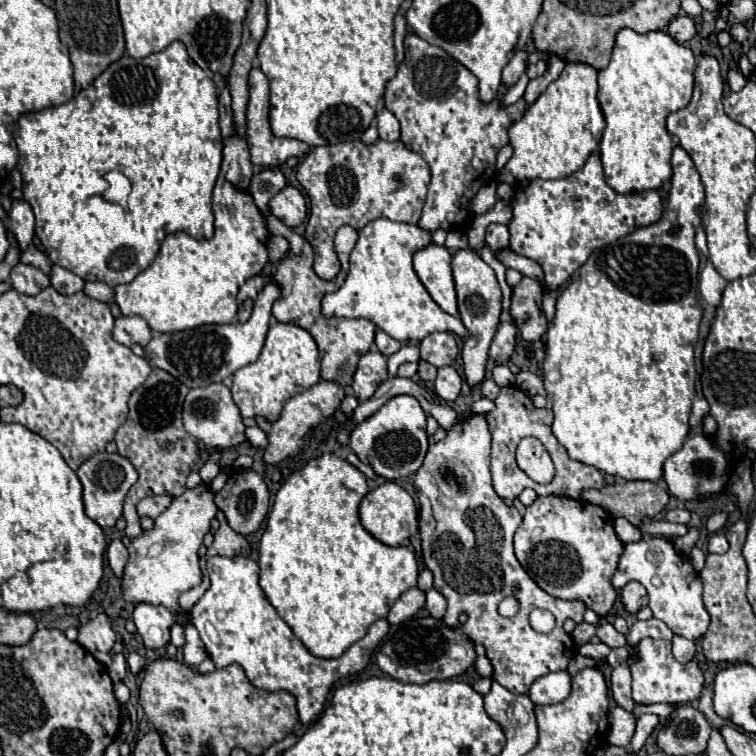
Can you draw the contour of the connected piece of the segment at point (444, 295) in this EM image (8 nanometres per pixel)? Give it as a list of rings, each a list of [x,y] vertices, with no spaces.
[[[429,244],[413,256],[413,266],[439,308],[451,316],[459,316],[455,284],[451,276],[451,252],[445,246]]]

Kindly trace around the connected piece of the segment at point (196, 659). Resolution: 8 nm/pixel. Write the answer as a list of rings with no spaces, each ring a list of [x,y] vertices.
[[[193,624],[185,626],[185,646],[183,646],[183,660],[189,666],[199,666],[207,658],[207,650],[199,638],[199,632]]]

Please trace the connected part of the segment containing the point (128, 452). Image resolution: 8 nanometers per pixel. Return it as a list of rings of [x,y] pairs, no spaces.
[[[153,368],[149,378],[131,394],[127,422],[115,434],[119,454],[127,456],[139,472],[139,480],[133,484],[123,504],[123,516],[127,520],[125,536],[131,540],[141,536],[139,522],[133,522],[135,504],[141,498],[163,492],[171,496],[179,496],[185,490],[185,480],[199,458],[197,440],[183,428],[181,422],[181,408],[187,392],[189,388],[181,384],[177,378],[173,378],[169,372],[161,368]]]

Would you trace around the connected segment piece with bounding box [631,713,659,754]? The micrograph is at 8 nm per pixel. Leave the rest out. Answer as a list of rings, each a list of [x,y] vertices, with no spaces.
[[[646,713],[638,718],[635,733],[631,740],[631,748],[634,753],[637,754],[640,751],[640,749],[644,746],[646,739],[652,734],[658,723],[659,718],[654,714]]]

